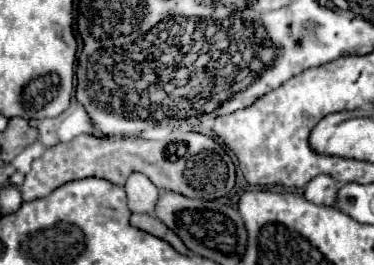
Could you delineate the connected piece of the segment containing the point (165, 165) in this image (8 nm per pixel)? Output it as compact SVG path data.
M173 130L163 140L145 138L101 138L93 134L81 134L71 142L61 142L43 152L25 176L21 186L23 200L35 200L49 196L65 182L81 178L107 178L117 186L125 186L127 178L135 172L145 174L157 188L173 190L189 198L217 200L227 196L235 184L235 166L225 150L209 136L193 130Z

